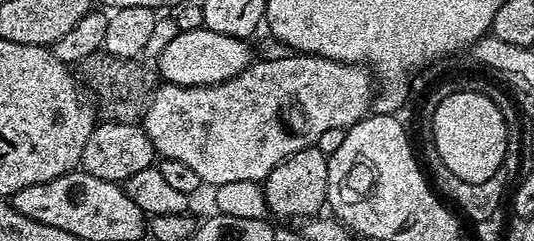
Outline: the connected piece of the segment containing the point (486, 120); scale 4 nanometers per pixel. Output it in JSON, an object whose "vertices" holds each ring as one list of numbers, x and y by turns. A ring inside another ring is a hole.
{"vertices":[[458,92,444,98,428,124,434,131,434,148,442,164,463,184,487,184,502,172,506,157,506,127,504,114,484,94]]}

